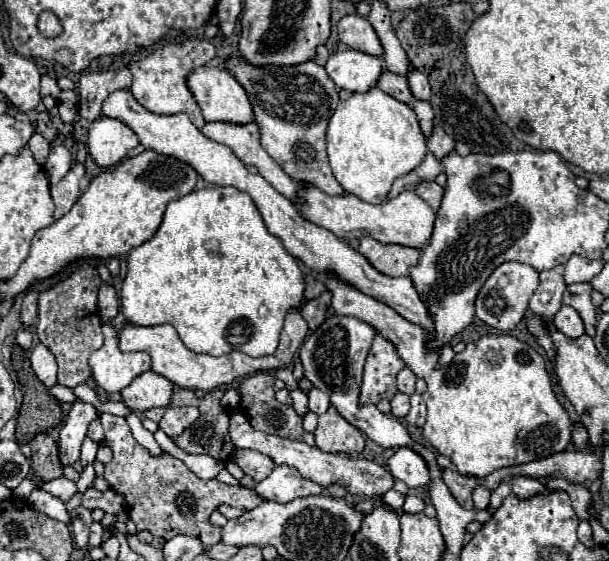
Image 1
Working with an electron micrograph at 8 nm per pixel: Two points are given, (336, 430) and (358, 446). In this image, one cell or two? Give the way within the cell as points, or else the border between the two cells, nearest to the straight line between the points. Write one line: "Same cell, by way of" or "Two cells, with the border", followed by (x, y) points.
Same cell, by way of (338, 430), (358, 438)

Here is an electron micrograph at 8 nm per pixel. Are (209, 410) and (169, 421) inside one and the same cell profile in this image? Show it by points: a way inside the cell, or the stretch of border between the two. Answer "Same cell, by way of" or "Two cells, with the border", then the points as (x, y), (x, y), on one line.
Two cells, with the border (171, 437), (182, 434), (200, 415), (200, 410), (195, 406), (181, 407)

